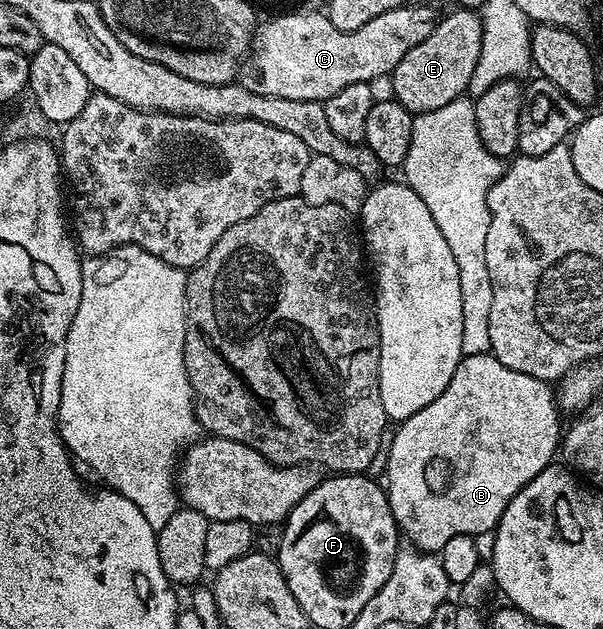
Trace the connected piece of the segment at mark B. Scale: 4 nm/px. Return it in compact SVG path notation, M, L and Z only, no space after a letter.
M491 352L482 353L481 355L469 355L468 357L463 356L459 361L453 379L449 379L449 387L445 387L442 395L437 399L433 399L433 403L429 403L429 407L421 407L421 411L417 411L417 415L402 421L396 428L399 430L396 433L394 430L390 434L389 444L385 449L387 455L385 492L389 499L389 507L393 511L395 521L399 524L402 536L406 540L408 537L411 540L408 542L414 548L422 549L424 553L438 554L439 550L445 547L445 543L449 543L449 539L453 539L453 535L465 535L466 533L472 535L480 535L479 533L490 534L498 525L505 507L509 507L513 495L517 495L517 491L521 491L521 487L525 487L537 475L541 475L541 471L545 471L548 465L556 460L561 449L559 417L561 418L561 410L557 400L557 393L548 382L537 379L533 375L525 375L521 371L513 371L509 367L505 367L505 363L497 360Z

